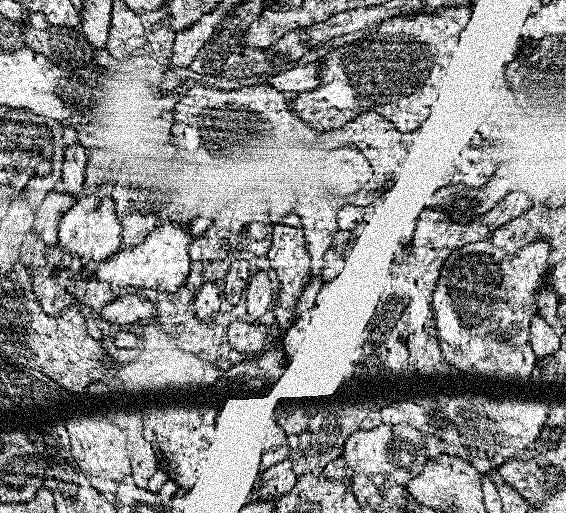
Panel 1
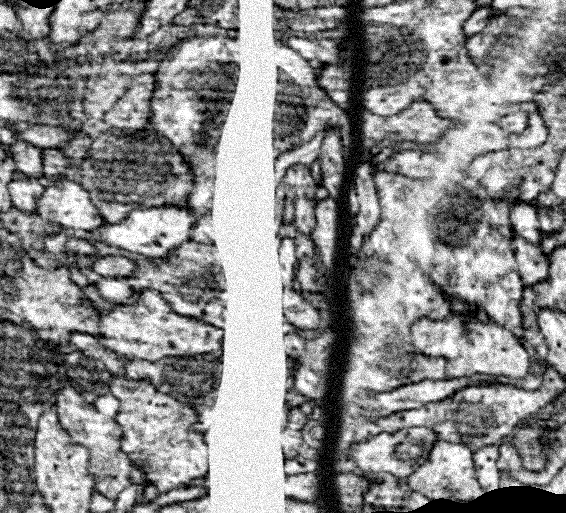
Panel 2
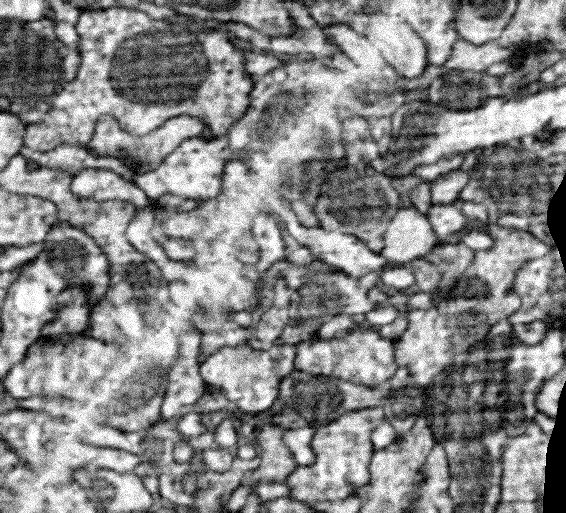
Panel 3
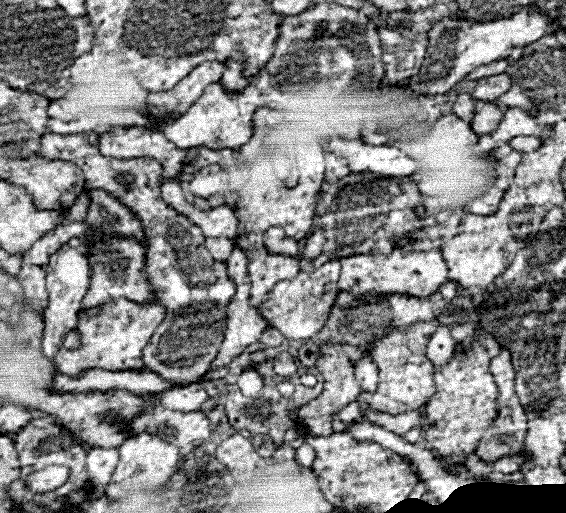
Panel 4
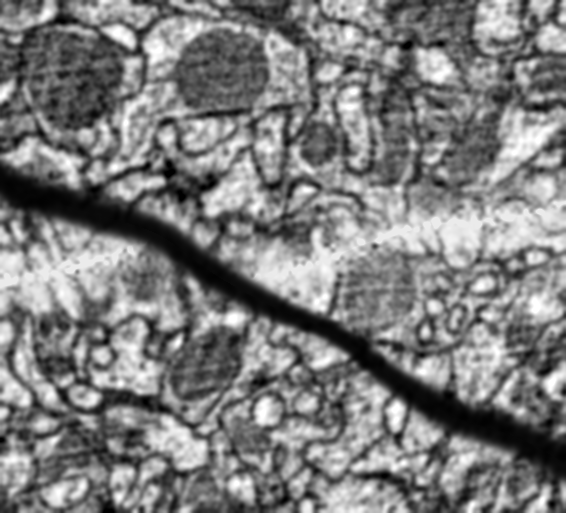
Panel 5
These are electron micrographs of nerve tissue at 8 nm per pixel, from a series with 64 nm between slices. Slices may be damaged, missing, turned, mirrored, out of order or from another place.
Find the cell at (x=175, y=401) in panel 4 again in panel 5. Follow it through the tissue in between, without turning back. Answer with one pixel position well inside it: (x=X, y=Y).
(x=258, y=365)

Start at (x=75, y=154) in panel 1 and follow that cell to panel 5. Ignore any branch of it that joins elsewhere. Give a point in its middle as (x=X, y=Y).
(x=541, y=186)

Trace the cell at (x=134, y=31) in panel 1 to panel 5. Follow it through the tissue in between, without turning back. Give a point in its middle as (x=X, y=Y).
(x=497, y=19)

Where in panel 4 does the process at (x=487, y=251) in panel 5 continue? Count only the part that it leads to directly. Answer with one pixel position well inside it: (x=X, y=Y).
(x=516, y=123)

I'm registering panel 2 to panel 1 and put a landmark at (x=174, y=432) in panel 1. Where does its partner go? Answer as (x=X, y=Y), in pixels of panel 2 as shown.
(x=160, y=445)

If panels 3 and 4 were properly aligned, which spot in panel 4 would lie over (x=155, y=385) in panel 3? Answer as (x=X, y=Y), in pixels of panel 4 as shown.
(x=217, y=326)

